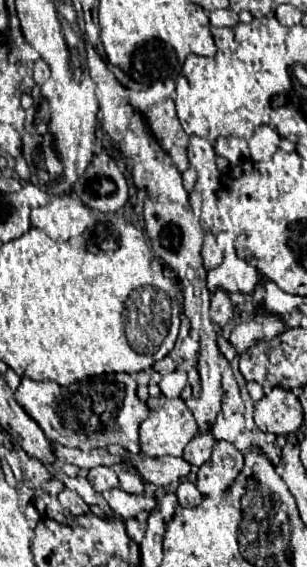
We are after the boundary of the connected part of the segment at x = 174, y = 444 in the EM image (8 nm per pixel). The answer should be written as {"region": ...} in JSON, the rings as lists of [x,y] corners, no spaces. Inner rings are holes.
{"region":[[[182,399],[166,401],[140,423],[140,445],[146,457],[180,457],[184,445],[196,435],[198,423]]]}

